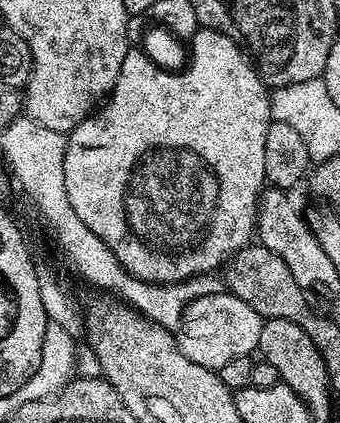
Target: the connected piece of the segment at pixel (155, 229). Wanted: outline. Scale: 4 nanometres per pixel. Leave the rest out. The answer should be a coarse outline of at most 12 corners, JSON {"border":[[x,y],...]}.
{"border":[[196,30],[130,48],[67,134],[75,215],[132,277],[254,240],[270,90]]}

